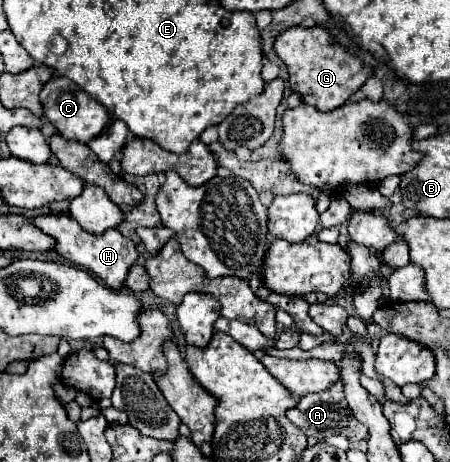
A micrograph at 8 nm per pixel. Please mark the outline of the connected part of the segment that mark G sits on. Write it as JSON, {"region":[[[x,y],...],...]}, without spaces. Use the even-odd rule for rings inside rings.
{"region":[[[324,26],[286,28],[276,38],[274,50],[280,56],[280,60],[288,66],[290,88],[296,94],[300,94],[304,104],[316,106],[322,112],[330,112],[342,106],[374,74],[374,70],[366,66],[358,56],[350,54],[344,46],[336,44],[332,34]]]}

